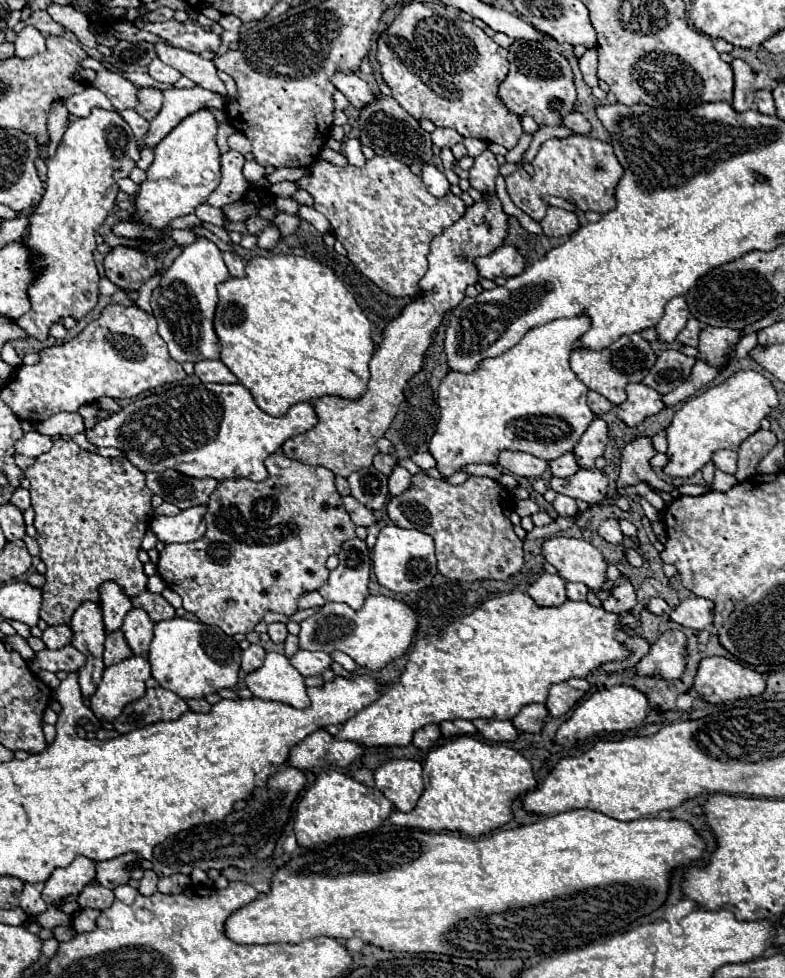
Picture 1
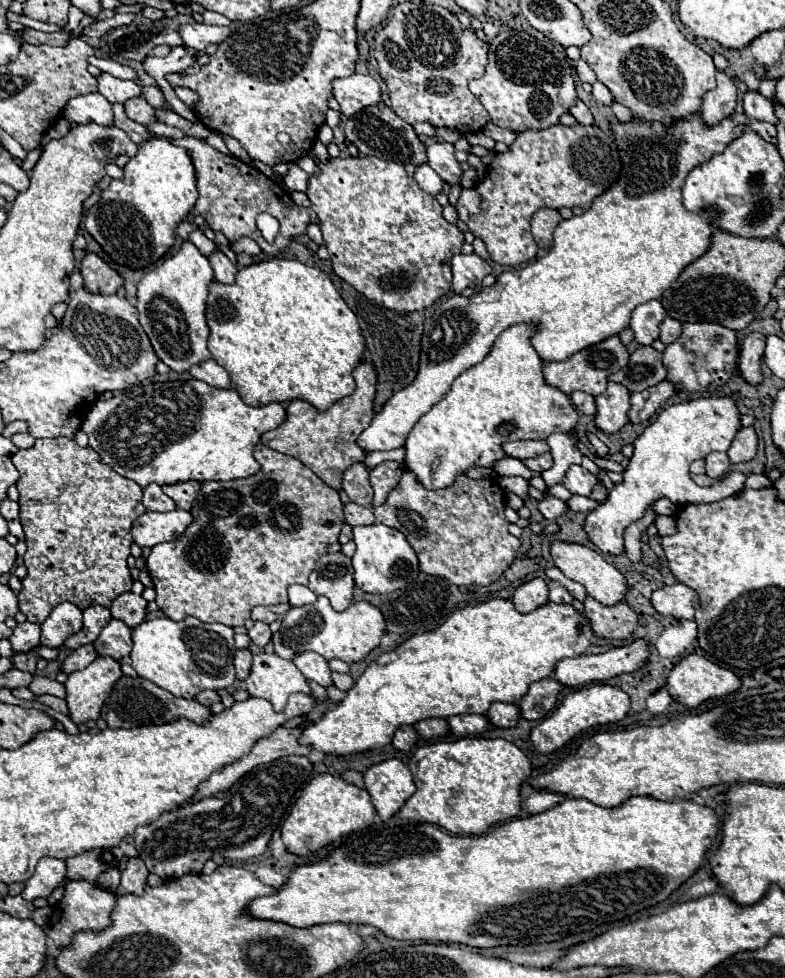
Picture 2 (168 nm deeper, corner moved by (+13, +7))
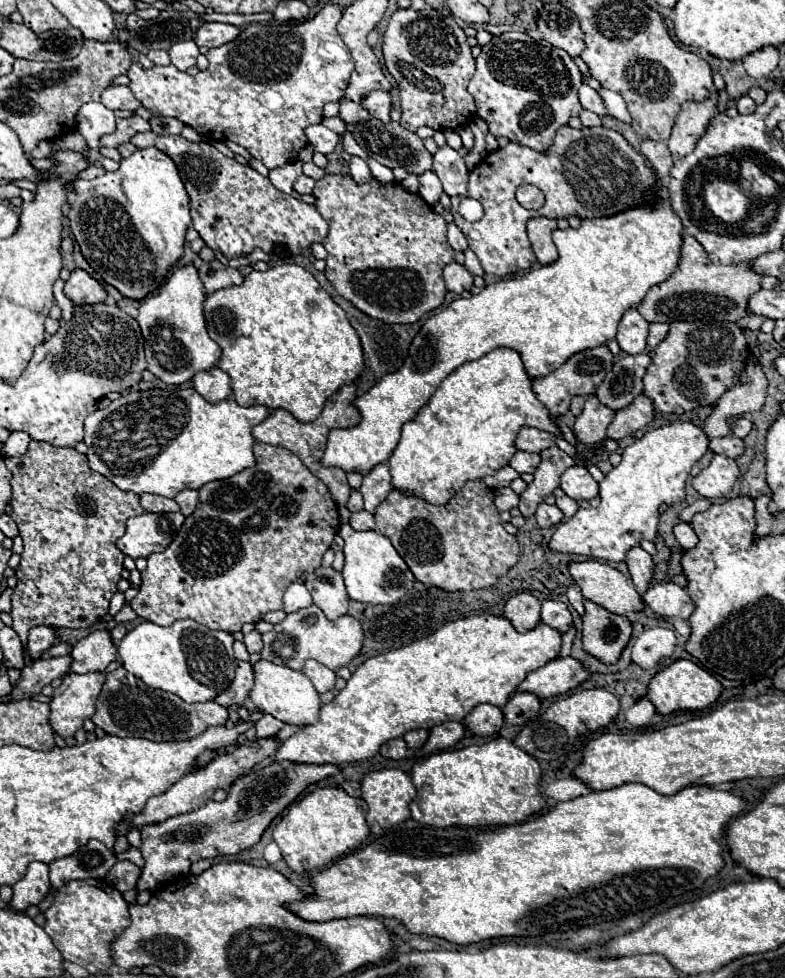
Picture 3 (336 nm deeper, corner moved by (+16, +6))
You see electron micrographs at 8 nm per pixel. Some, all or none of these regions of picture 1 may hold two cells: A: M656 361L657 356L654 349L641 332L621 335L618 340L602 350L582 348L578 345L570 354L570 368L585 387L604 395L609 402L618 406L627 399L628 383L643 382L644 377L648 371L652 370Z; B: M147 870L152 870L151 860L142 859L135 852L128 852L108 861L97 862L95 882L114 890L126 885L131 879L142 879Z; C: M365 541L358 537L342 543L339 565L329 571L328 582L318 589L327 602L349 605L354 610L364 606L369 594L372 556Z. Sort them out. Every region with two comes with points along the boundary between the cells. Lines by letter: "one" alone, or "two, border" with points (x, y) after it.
A: one
B: one
C: one

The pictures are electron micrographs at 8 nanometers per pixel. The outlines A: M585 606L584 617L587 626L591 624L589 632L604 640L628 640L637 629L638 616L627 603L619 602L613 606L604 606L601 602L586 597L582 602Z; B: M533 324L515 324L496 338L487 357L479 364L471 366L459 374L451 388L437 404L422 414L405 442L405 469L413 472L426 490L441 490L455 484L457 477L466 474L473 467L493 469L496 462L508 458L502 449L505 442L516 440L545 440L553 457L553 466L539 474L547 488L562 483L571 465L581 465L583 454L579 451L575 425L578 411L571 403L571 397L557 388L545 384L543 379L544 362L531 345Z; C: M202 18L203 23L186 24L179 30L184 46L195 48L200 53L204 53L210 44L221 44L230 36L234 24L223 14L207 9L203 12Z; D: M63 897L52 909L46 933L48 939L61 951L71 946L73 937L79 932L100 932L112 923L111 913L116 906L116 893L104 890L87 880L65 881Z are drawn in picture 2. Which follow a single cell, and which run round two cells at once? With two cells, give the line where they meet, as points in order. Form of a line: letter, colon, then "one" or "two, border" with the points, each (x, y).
A: one
B: two, border (575, 436), (571, 433), (554, 432), (546, 440)
C: two, border (203, 23), (217, 25), (231, 26)
D: one

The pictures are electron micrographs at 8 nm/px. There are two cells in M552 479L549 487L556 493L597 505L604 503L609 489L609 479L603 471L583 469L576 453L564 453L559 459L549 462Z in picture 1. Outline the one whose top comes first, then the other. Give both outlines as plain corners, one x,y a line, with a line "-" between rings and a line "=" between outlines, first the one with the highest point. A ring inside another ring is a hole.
569,452
564,453
559,459
549,462
553,477
570,477
575,475
577,471
583,470
580,466
579,458
576,453
=
583,469
570,477
553,477
549,480
549,487
556,493
580,499
597,505
604,503
609,489
609,479
603,471

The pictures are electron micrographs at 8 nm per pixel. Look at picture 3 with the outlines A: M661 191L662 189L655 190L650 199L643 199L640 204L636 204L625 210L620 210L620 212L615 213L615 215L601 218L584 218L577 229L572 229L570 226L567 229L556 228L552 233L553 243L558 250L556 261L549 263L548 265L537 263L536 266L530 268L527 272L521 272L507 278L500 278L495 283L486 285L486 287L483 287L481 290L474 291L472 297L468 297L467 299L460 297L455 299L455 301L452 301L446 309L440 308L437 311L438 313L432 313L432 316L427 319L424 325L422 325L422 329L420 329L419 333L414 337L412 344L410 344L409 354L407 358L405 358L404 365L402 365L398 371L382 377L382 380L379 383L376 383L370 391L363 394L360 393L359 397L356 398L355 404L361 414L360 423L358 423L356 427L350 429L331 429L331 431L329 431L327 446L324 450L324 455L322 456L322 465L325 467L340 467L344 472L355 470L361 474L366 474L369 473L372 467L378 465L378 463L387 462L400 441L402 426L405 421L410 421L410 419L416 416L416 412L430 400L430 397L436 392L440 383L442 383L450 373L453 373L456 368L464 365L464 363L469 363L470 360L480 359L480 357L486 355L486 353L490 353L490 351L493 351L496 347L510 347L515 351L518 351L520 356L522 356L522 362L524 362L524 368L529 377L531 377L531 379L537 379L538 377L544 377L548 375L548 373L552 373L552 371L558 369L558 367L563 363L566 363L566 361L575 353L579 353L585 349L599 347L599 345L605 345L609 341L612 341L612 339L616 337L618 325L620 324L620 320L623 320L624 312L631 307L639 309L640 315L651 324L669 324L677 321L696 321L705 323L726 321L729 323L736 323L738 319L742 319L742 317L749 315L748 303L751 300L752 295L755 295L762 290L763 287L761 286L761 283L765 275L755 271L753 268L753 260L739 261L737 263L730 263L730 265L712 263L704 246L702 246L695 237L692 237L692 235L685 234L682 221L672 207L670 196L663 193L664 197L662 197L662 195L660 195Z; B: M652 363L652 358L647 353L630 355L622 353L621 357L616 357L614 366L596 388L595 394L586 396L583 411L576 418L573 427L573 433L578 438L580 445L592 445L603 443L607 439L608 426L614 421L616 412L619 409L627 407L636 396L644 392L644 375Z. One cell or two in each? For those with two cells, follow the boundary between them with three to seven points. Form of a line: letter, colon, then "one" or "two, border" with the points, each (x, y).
A: two, border (684, 234), (681, 236), (681, 252), (674, 271), (662, 282), (656, 284), (634, 306)
B: two, border (594, 394), (604, 404), (615, 412)

